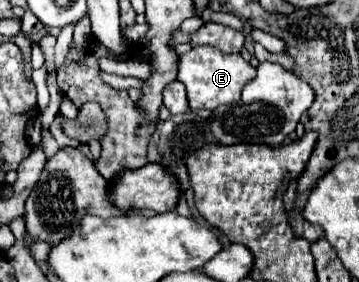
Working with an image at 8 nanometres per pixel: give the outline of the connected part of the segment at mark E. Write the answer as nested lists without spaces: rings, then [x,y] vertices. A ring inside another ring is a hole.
[[[201,46],[201,48],[193,48],[191,52],[179,58],[177,80],[183,82],[187,88],[187,100],[191,110],[197,108],[215,110],[221,104],[237,102],[243,86],[249,80],[253,80],[253,74],[255,68],[247,60],[243,60],[241,54],[223,54],[219,50],[213,50],[211,46]]]

